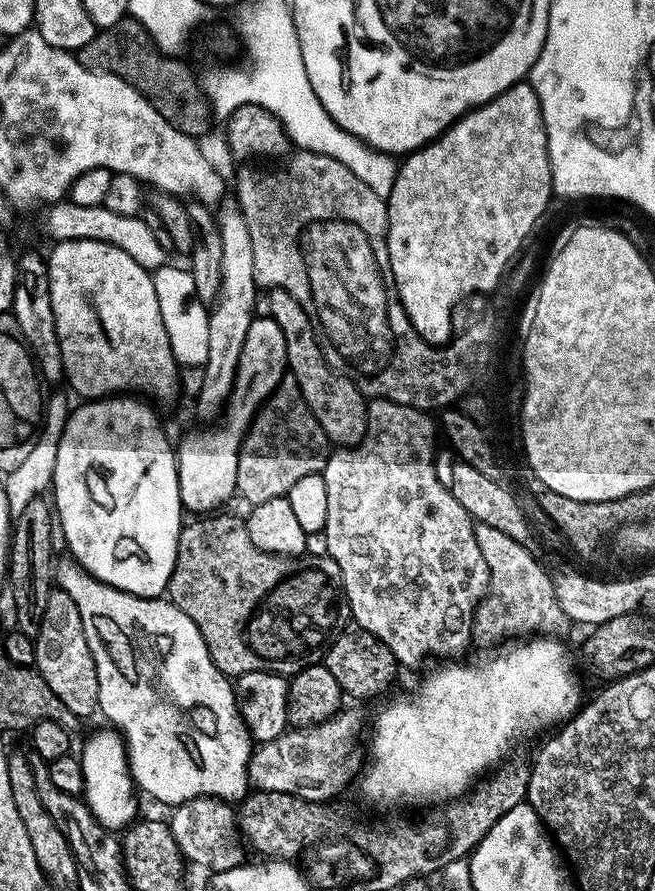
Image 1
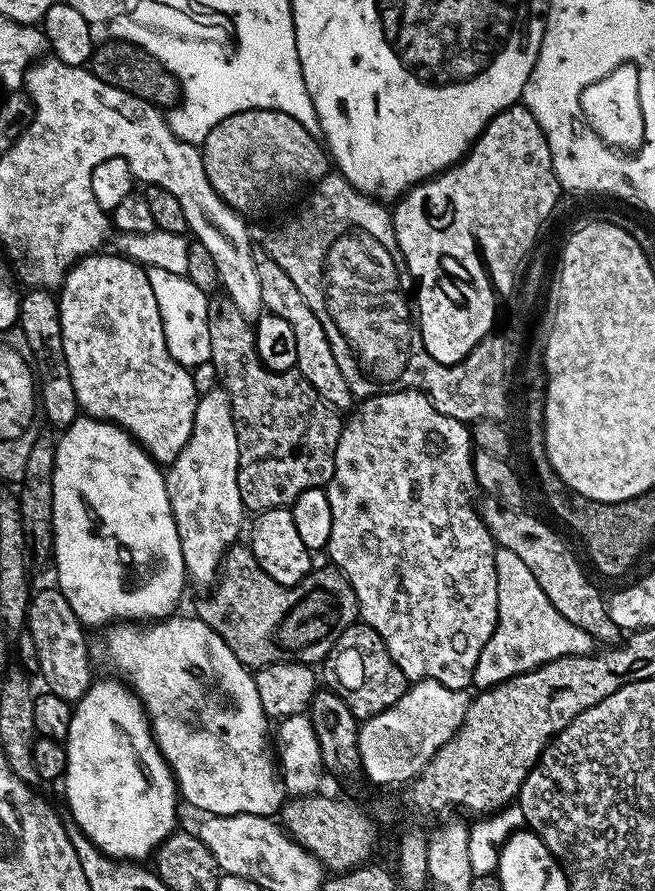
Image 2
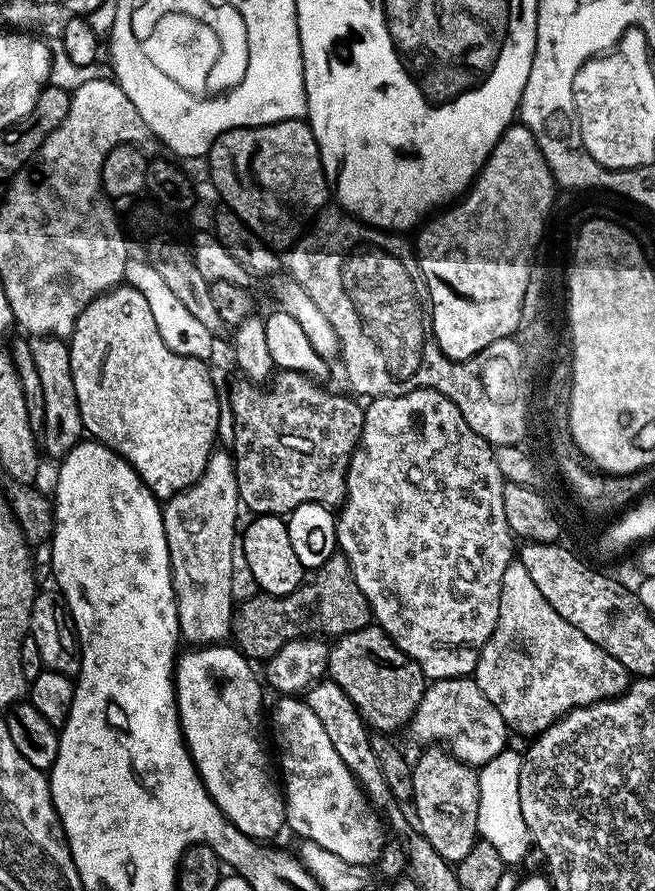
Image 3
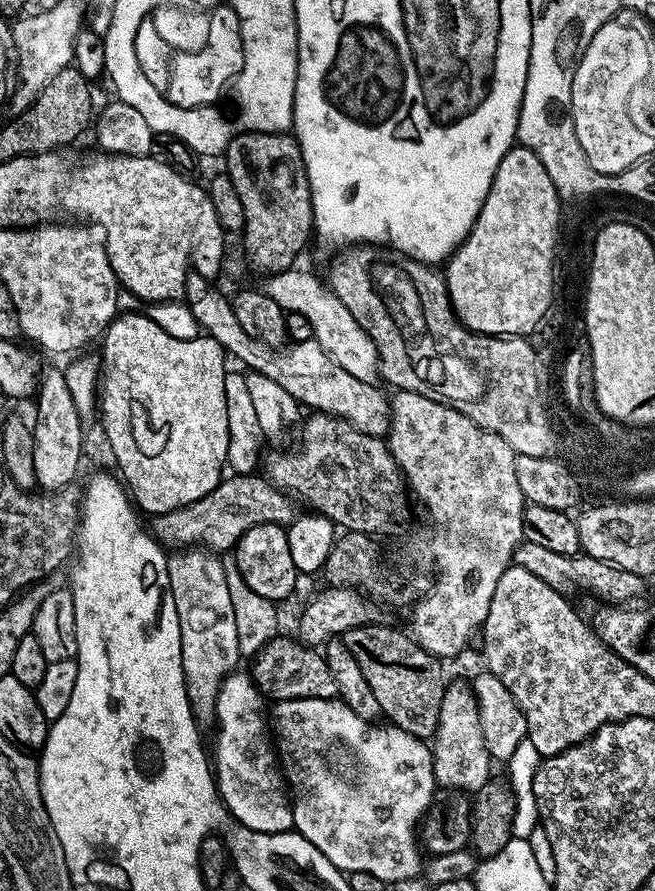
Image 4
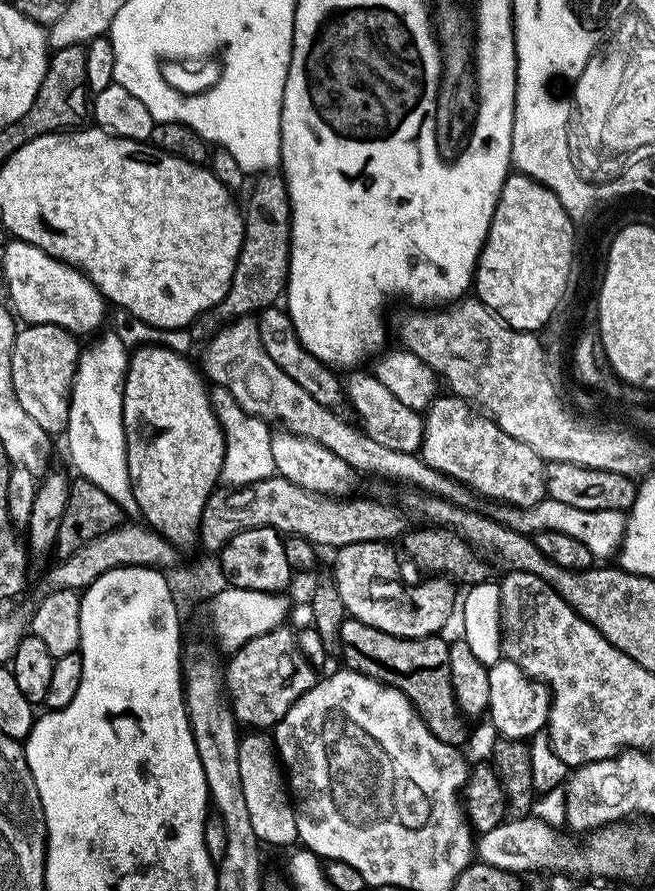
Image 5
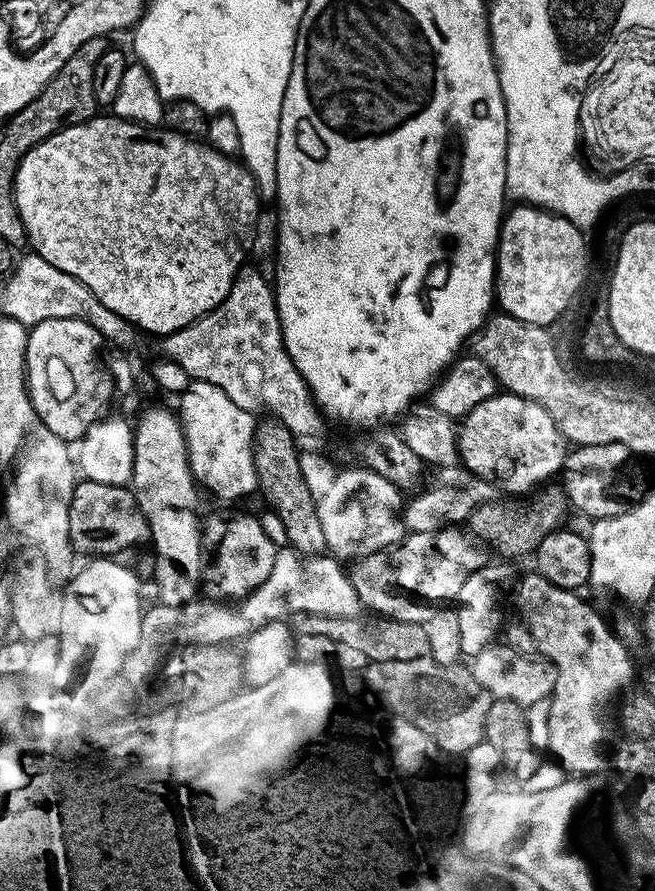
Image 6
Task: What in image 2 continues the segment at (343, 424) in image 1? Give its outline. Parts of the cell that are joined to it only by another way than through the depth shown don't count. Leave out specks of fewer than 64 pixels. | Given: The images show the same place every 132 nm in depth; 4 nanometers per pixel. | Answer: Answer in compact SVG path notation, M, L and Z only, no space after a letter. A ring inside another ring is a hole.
M266 254L257 255L256 269L265 309L273 316L286 318L286 322L290 322L290 330L294 330L298 349L295 371L304 375L306 382L310 382L310 386L318 390L318 394L327 404L337 410L345 410L344 408L348 407L351 409L354 394L346 378L342 378L342 370L338 370L338 361L334 358L334 350L330 350L330 340L326 338L326 330L322 330L322 322L318 322L318 314L310 310L306 298L302 298L298 286L294 286L294 281L290 279L290 274L286 274L286 270L282 270L282 266L274 262L274 258Z

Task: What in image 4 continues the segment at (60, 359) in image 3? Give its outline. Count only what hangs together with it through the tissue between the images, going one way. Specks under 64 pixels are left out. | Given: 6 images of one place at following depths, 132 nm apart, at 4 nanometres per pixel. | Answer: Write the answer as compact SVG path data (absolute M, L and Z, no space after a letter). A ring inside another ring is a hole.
M45 367L40 373L38 391L34 397L36 421L30 427L34 434L34 478L36 488L56 492L65 484L73 483L80 472L80 455L84 452L84 430L82 421L70 396L64 368Z

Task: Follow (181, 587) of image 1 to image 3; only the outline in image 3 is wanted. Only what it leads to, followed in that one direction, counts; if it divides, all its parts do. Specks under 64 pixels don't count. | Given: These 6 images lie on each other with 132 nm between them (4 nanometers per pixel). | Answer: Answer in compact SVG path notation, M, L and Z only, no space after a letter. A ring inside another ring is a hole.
M337 554L329 558L321 568L315 569L314 575L307 582L294 589L285 596L270 596L267 594L255 594L244 605L235 609L232 617L232 636L235 647L239 648L249 661L267 662L286 642L300 640L304 636L317 638L339 638L369 627L370 620L366 615L366 605L362 590L358 590L358 582L354 580L354 574L350 568L350 562L343 554Z

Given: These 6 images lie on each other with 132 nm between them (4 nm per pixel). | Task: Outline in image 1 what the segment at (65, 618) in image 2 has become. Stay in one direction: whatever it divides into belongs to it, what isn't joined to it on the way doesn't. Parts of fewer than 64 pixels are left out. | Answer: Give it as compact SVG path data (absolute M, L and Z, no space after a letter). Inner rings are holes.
M58 586L53 587L50 598L46 601L46 611L42 614L40 630L34 638L36 649L35 669L42 678L46 678L46 686L62 698L66 710L75 716L87 718L100 707L98 702L98 670L94 666L94 654L90 654L90 645L86 643L86 630L82 630L82 614L78 614L78 606L74 606L74 598L66 594Z

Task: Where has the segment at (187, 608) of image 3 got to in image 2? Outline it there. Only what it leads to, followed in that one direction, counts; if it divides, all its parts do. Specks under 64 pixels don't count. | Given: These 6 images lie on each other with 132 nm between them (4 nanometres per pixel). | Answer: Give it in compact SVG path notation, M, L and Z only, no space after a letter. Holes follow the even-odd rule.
M223 386L203 393L196 401L194 414L194 430L190 434L190 442L178 454L178 458L166 468L166 483L170 510L174 518L174 526L178 530L178 542L182 546L182 562L189 581L196 584L215 585L220 571L220 562L228 549L237 543L240 523L246 517L246 509L242 502L242 494L238 494L238 434L234 430L234 418L228 392Z

